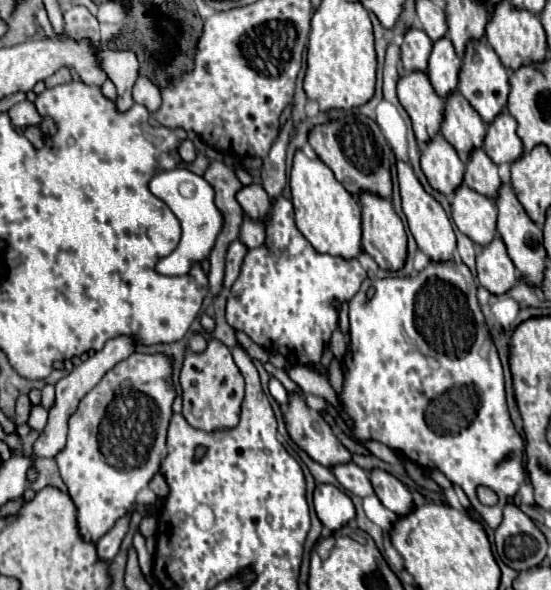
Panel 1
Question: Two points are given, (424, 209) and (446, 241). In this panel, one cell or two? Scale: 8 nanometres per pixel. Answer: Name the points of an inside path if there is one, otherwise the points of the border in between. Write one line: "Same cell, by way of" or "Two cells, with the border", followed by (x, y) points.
Same cell, by way of (444, 241)

